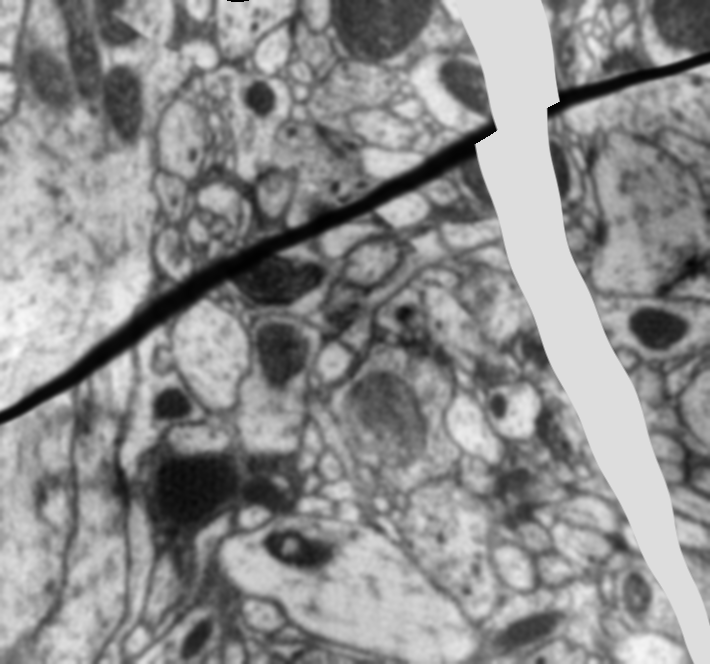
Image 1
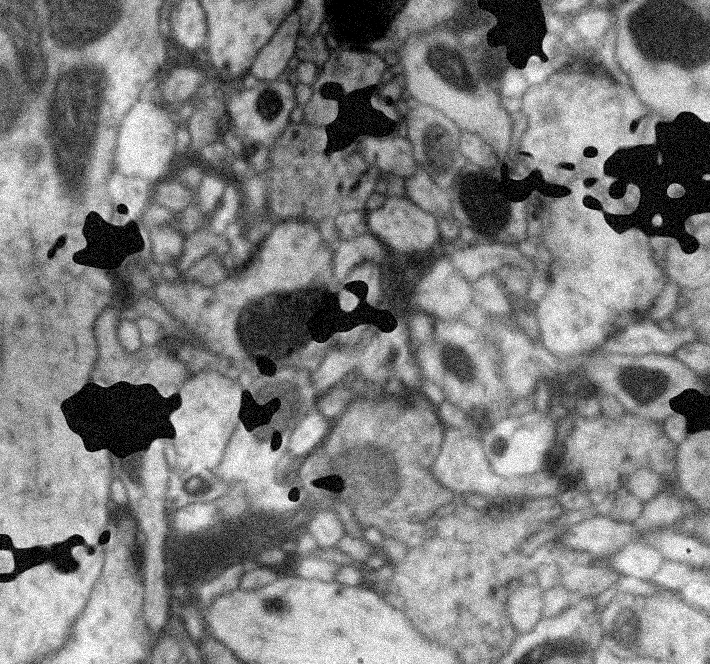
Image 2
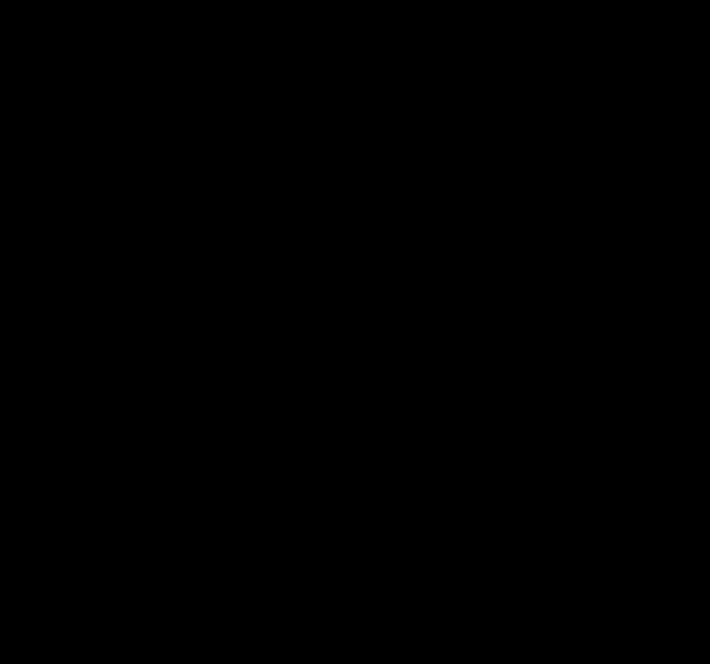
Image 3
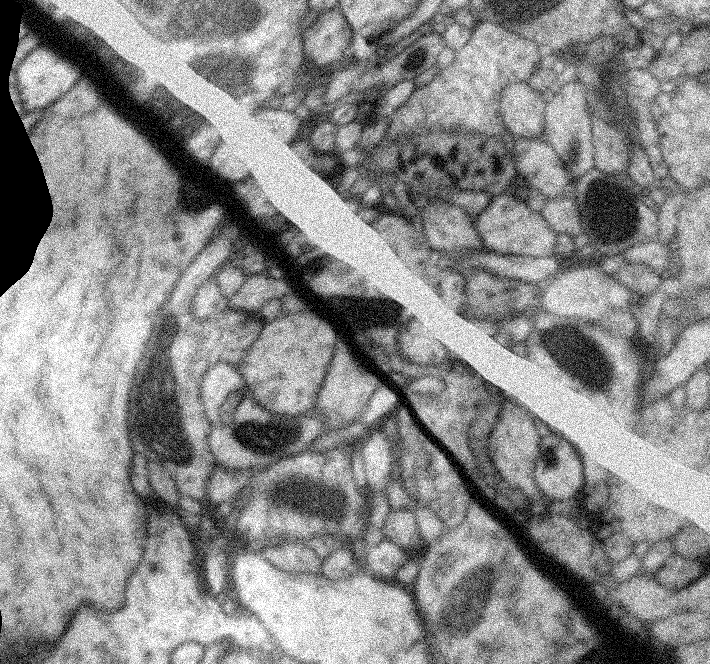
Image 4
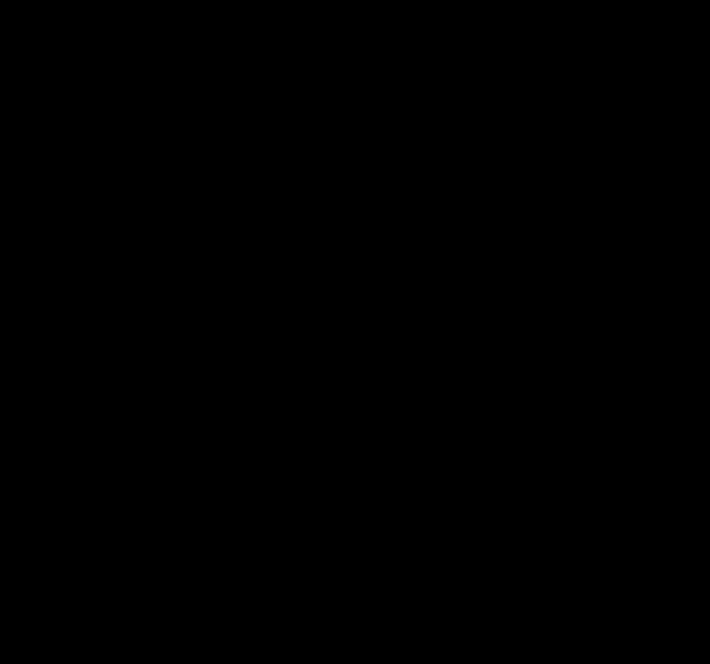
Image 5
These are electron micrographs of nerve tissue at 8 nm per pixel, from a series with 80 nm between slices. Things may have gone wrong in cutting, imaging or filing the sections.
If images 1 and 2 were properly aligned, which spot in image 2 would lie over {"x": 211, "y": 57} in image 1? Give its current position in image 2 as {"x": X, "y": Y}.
{"x": 204, "y": 75}

